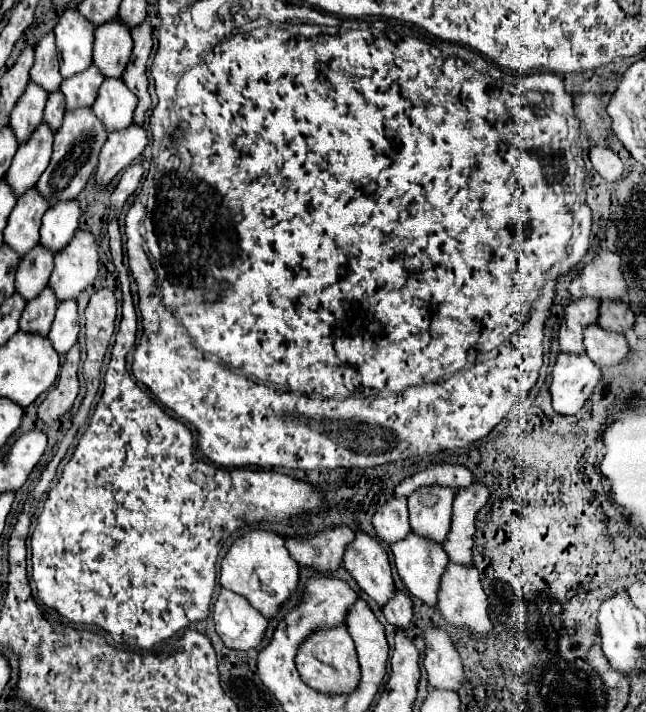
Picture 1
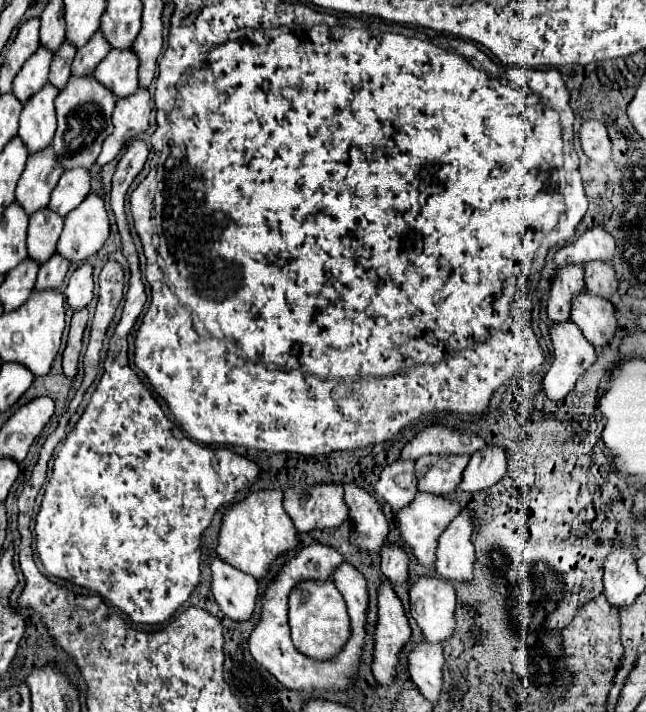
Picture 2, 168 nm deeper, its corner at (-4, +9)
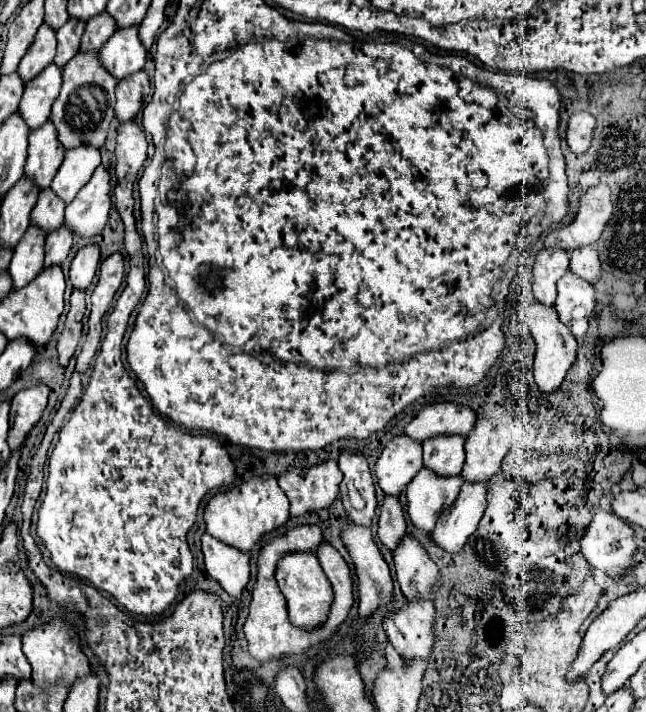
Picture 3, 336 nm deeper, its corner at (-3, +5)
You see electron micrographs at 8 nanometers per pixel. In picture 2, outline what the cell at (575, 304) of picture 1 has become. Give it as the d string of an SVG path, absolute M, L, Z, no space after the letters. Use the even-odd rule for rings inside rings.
M569 265L565 269L557 269L551 285L551 293L547 299L547 315L555 321L569 321L571 319L571 301L579 291L585 289L585 271L583 267Z

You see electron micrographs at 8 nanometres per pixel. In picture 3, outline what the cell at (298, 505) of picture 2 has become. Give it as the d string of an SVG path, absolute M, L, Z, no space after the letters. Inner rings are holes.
M334 459L306 467L304 473L290 469L278 475L278 485L290 501L290 513L302 517L304 513L328 507L338 495L342 471Z

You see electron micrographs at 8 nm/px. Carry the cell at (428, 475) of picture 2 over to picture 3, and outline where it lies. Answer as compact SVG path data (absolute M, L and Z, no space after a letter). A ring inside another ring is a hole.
M458 435L424 441L424 465L438 475L458 475L464 465L464 439Z

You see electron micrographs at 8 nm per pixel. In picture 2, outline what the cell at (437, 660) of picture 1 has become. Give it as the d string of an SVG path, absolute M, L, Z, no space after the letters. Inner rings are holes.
M421 577L409 585L411 617L423 631L427 643L445 645L455 631L455 589L449 581Z

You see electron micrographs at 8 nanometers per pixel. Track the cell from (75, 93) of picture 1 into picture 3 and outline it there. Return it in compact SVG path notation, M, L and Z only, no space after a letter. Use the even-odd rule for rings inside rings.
M102 11L102 15L92 17L86 23L86 31L82 35L80 49L82 51L98 51L110 39L110 35L114 35L114 31L116 31L114 19L106 11Z

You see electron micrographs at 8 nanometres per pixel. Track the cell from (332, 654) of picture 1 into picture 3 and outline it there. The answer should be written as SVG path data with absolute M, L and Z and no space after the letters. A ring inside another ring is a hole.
M286 553L276 565L276 581L288 601L290 621L302 629L314 629L328 617L332 605L332 587L314 553Z

